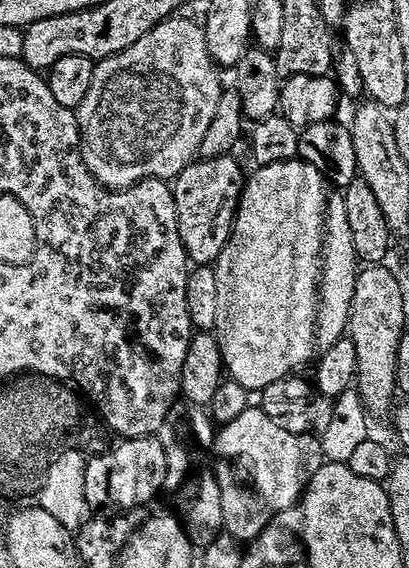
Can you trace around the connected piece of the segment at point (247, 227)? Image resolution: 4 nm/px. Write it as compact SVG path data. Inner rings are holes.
M301 159L261 164L256 172L246 177L243 192L239 195L239 205L235 211L235 221L227 239L227 245L221 250L219 259L213 267L217 274L217 322L214 333L219 340L219 349L223 355L223 367L226 375L248 390L262 390L270 383L292 375L302 364L310 365L318 361L334 343L345 336L351 319L353 290L357 283L357 257L353 246L353 230L349 230L349 217L345 215L345 202L342 191L336 190L325 177L311 164Z

